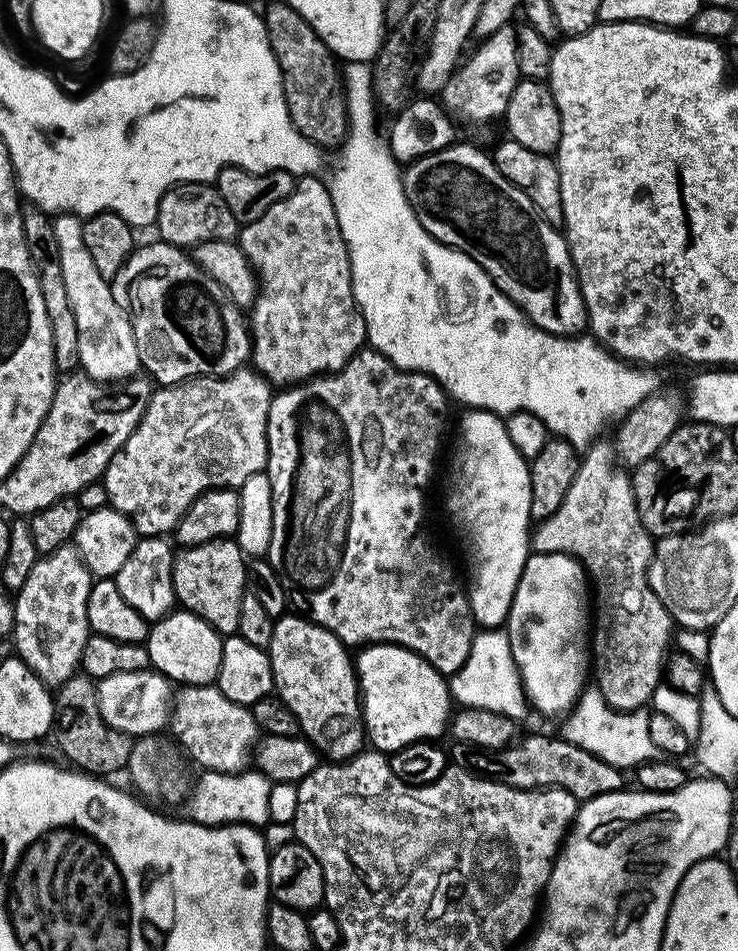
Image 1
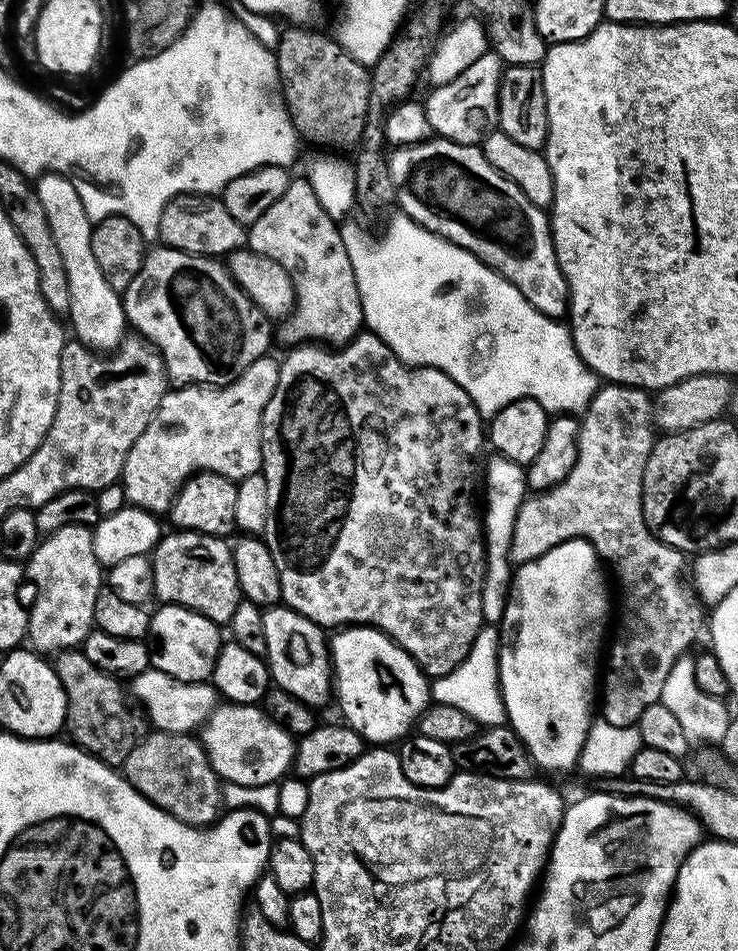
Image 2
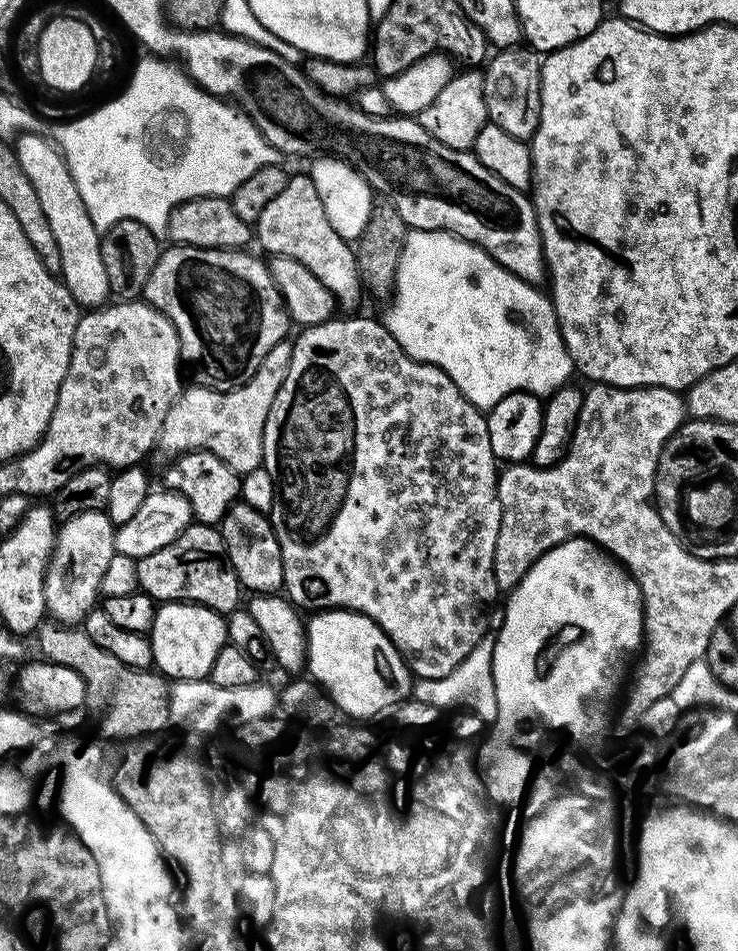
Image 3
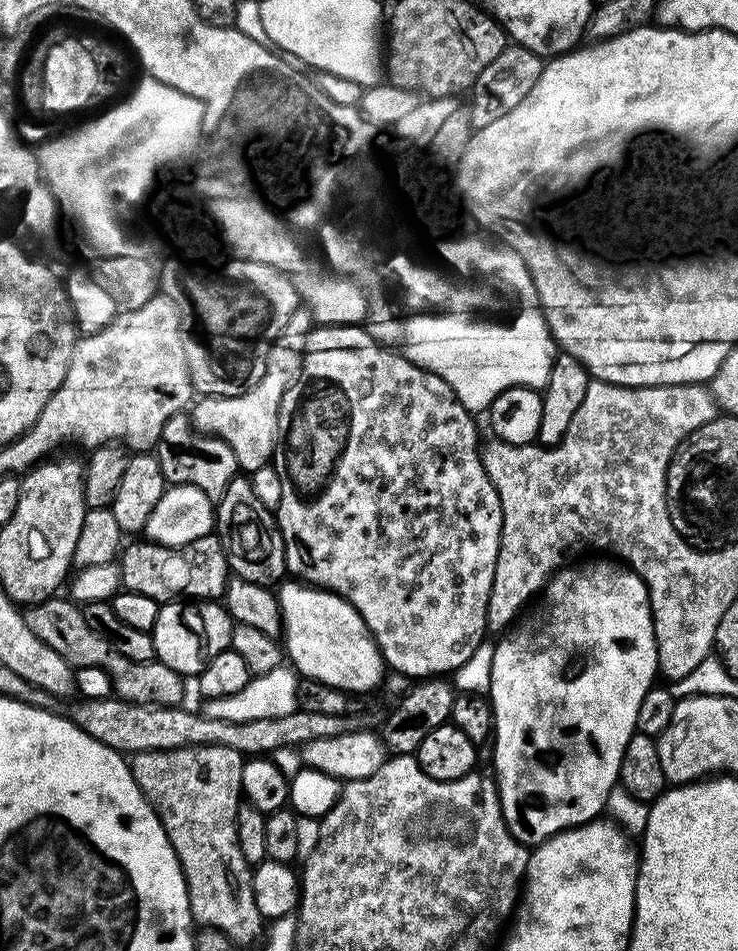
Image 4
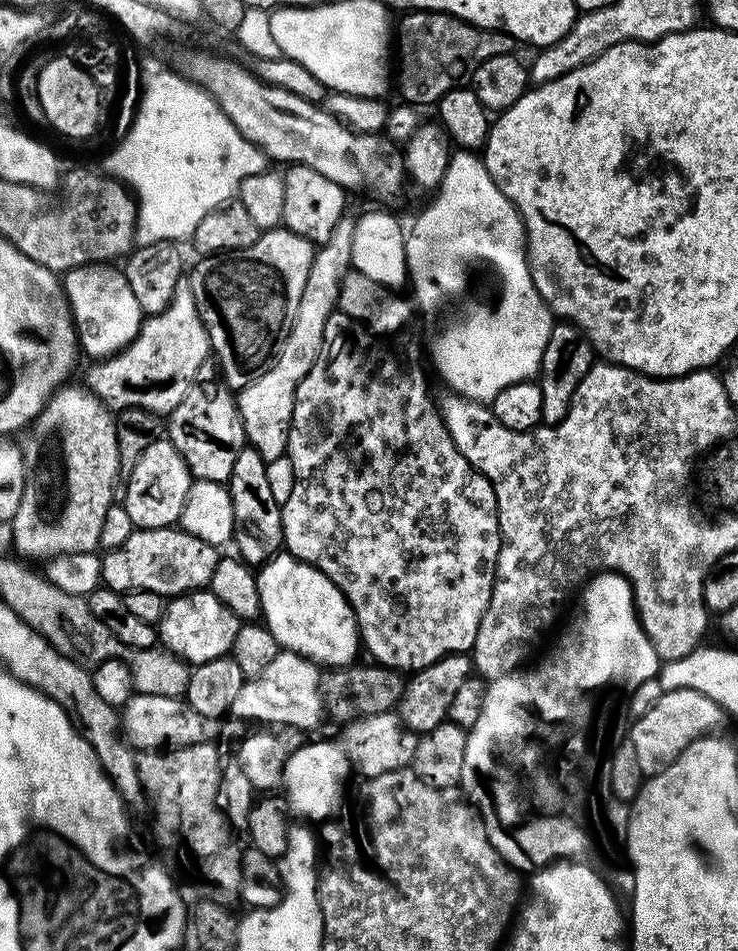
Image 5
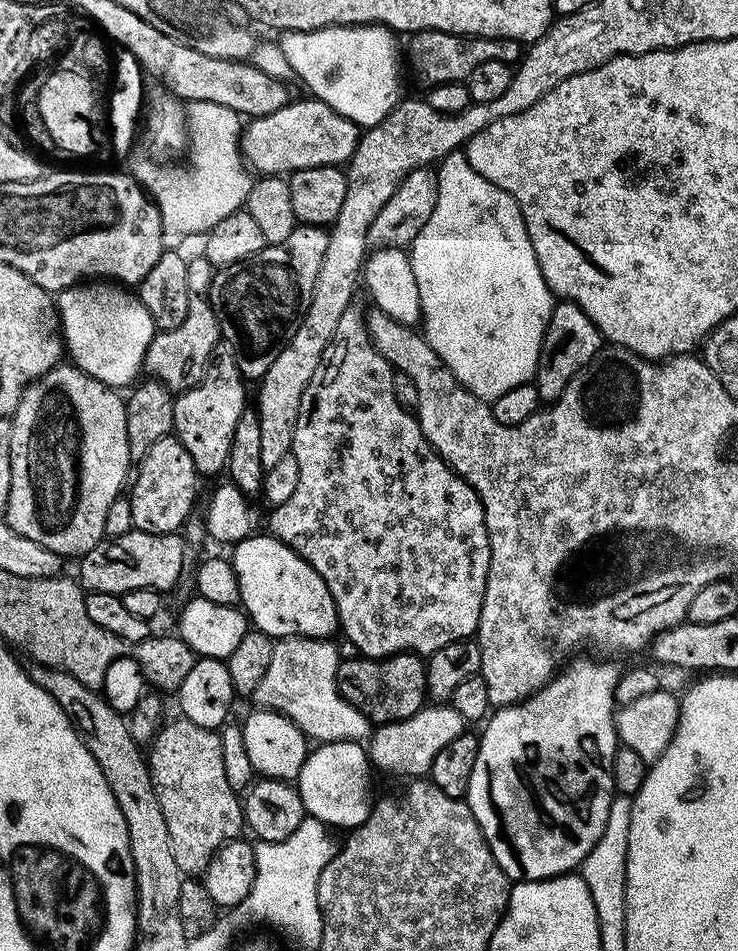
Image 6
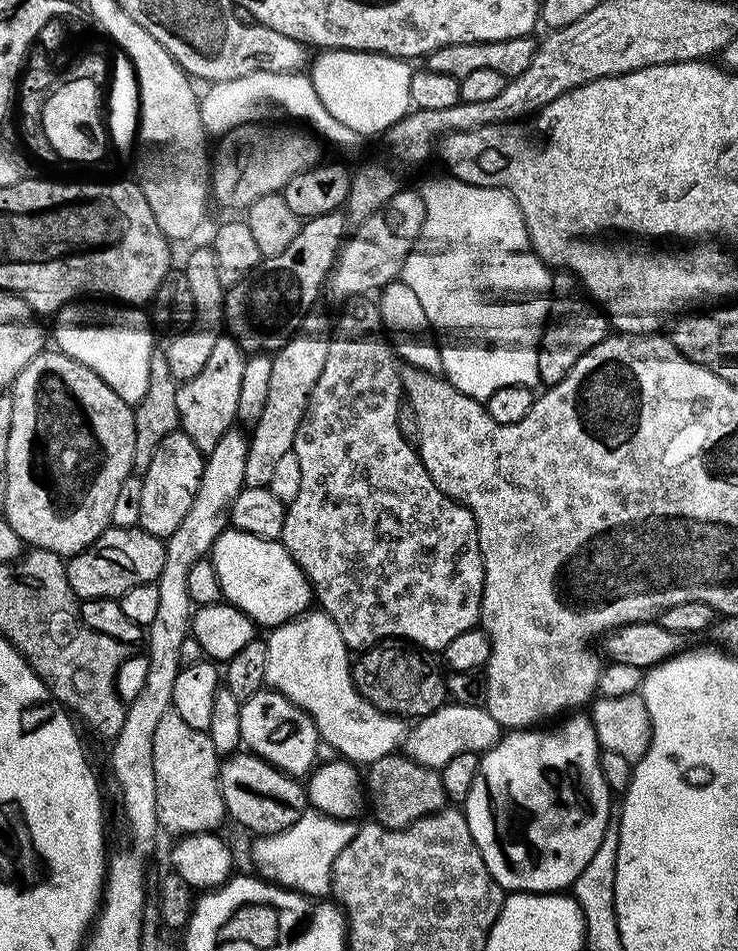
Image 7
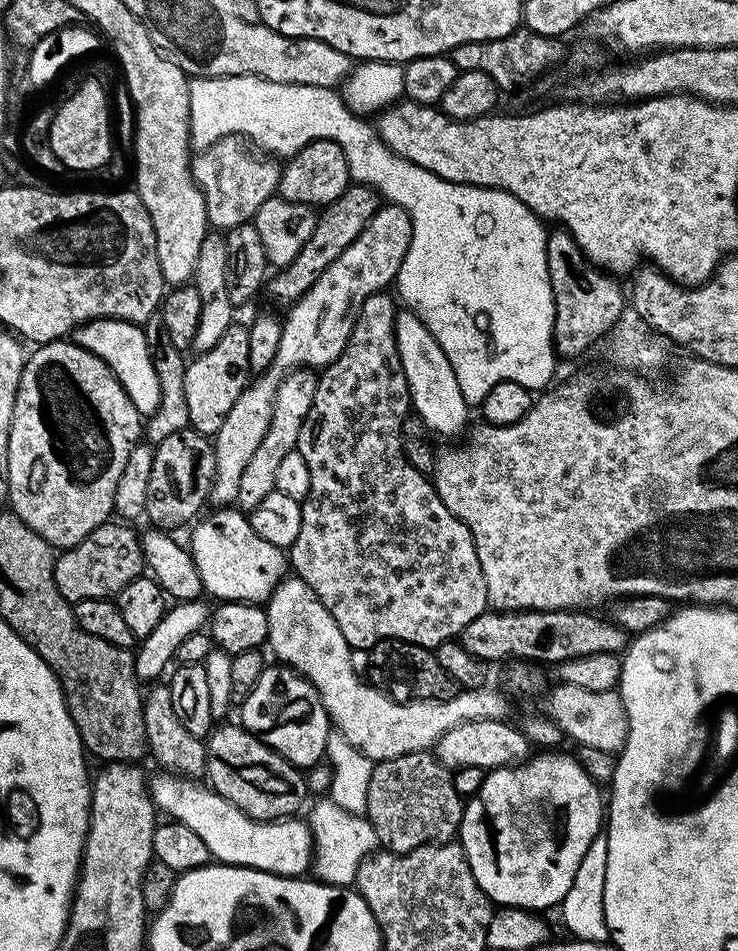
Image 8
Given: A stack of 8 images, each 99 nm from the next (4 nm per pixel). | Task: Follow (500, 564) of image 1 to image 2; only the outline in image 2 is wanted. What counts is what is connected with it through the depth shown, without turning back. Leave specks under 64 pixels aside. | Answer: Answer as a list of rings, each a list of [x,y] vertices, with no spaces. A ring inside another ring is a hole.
[[[492,458],[488,464],[488,509],[482,512],[482,527],[486,541],[486,567],[484,570],[484,618],[500,622],[504,618],[504,603],[508,600],[510,581],[514,575],[510,563],[514,522],[520,505],[526,499],[526,472],[521,465],[503,458]]]

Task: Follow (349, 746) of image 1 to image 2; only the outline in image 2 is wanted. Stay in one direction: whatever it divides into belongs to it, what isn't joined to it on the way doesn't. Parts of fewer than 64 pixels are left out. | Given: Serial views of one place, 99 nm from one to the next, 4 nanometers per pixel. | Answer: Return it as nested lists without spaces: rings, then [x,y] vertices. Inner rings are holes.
[[[287,606],[263,609],[262,630],[266,634],[266,663],[273,685],[320,710],[334,692],[334,677],[330,667],[330,648],[319,624],[307,620],[302,614]]]

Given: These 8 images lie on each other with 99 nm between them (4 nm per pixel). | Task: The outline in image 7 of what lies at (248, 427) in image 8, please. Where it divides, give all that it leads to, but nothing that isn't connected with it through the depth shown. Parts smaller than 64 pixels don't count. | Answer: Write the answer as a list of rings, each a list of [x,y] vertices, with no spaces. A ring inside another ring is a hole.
[[[233,426],[226,434],[222,434],[222,438],[218,438],[218,446],[206,453],[198,494],[194,494],[194,502],[190,510],[186,510],[186,518],[182,518],[182,526],[178,526],[178,530],[167,537],[164,565],[158,577],[158,594],[162,594],[164,600],[188,600],[190,570],[211,553],[214,542],[229,527],[232,504],[246,487],[244,475],[248,436],[239,430],[239,427]]]

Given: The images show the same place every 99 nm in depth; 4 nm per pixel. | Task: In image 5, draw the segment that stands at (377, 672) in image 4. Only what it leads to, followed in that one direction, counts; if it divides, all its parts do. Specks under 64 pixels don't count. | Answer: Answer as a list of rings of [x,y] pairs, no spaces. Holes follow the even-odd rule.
[[[277,554],[255,573],[255,578],[262,623],[270,630],[270,634],[274,634],[281,649],[305,656],[313,664],[329,669],[349,667],[359,657],[356,655],[362,652],[362,641],[356,623],[356,608],[345,598],[344,591],[330,578],[326,578],[326,574],[322,574],[315,564],[297,560],[291,554]]]

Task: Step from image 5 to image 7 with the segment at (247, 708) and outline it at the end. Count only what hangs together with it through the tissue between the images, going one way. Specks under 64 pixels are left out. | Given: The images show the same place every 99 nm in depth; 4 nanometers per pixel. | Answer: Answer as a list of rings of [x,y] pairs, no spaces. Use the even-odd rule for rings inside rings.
[[[309,610],[295,620],[271,629],[268,642],[265,685],[281,692],[305,708],[320,731],[325,745],[337,748],[343,759],[367,766],[378,758],[393,755],[403,745],[406,724],[399,716],[389,716],[376,708],[356,688],[352,678],[350,649],[336,623],[323,610]]]

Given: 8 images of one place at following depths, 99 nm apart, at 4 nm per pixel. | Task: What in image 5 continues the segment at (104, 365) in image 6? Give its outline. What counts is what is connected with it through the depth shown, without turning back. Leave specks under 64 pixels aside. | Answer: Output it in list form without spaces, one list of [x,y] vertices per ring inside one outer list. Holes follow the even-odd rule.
[[[83,264],[81,268],[71,268],[63,273],[62,287],[64,295],[68,297],[68,304],[72,307],[72,321],[76,324],[76,334],[79,347],[92,358],[107,358],[115,352],[120,352],[138,334],[142,323],[142,313],[137,300],[130,294],[130,288],[119,267],[103,264]]]

